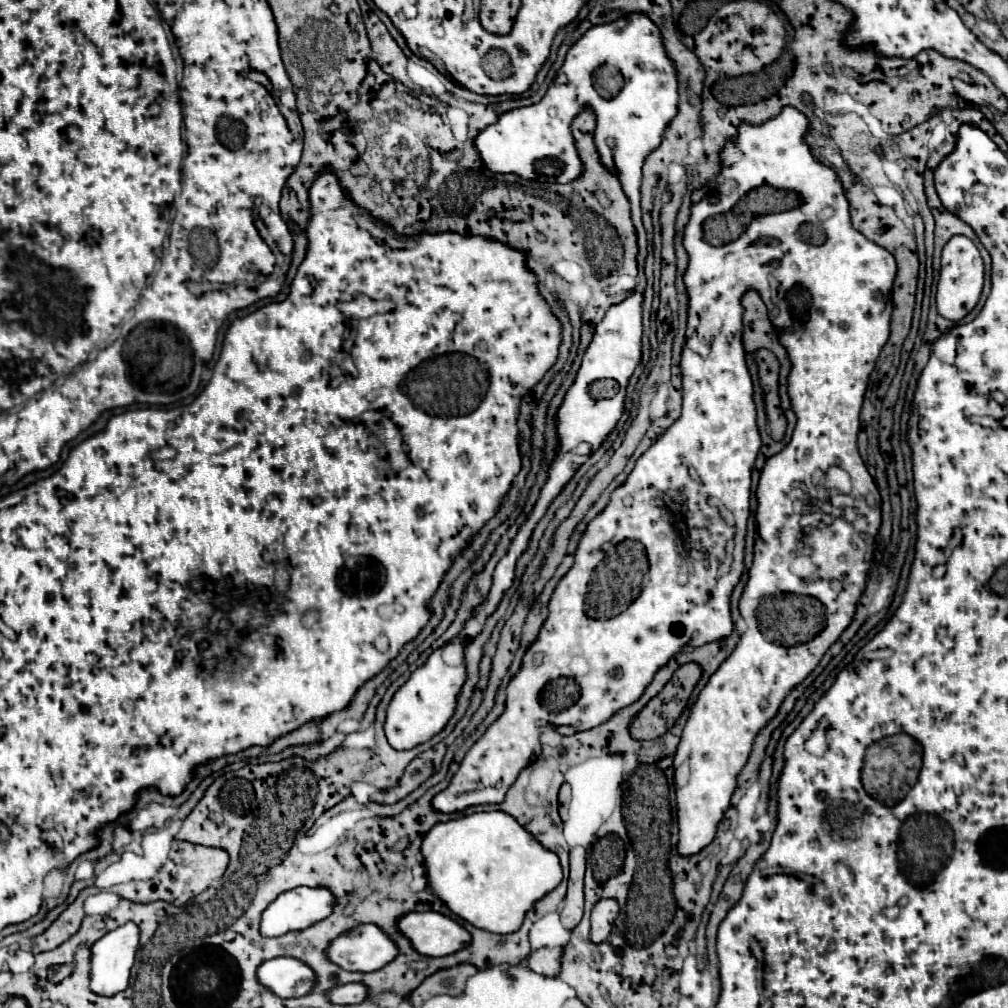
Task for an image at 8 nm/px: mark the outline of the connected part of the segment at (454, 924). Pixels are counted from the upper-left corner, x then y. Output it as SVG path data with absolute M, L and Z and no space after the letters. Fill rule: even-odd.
M426 911L426 913L408 913L398 921L400 931L412 941L414 949L422 955L428 957L442 957L442 955L450 955L454 951L460 951L464 947L468 947L470 943L470 933L454 919L436 913L436 911Z

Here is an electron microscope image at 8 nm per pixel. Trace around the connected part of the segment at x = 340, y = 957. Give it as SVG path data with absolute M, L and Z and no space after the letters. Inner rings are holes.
M366 923L336 937L326 953L346 971L376 971L398 955L398 947L378 925Z

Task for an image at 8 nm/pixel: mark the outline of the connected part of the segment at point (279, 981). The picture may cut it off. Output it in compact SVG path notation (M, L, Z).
M276 957L258 967L258 979L278 997L304 997L314 989L312 967L294 957Z

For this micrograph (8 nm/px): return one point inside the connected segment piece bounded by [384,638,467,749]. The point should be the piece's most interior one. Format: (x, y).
(419, 710)

